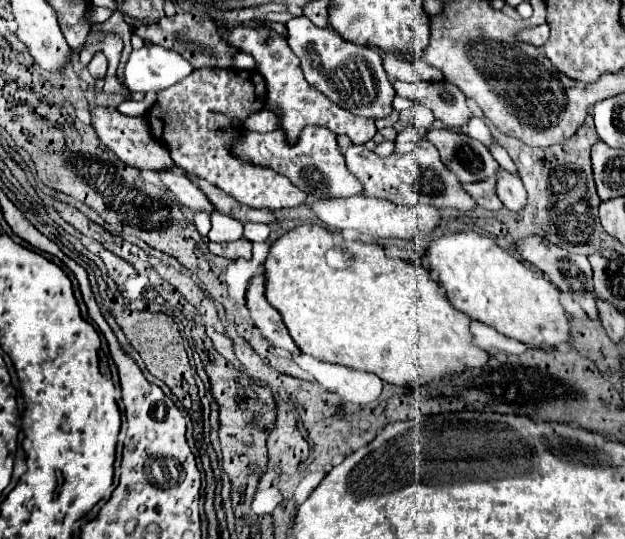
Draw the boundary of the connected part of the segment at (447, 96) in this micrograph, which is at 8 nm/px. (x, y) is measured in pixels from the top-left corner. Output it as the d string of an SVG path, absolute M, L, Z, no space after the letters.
M394 82L396 94L430 108L446 128L462 128L472 118L466 96L450 82Z

